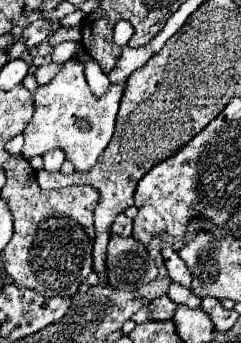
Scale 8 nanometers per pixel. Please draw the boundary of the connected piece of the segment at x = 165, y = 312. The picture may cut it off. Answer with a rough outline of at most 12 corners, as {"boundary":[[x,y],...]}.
{"boundary":[[167,295],[131,317],[135,323],[167,321],[175,305]]}

